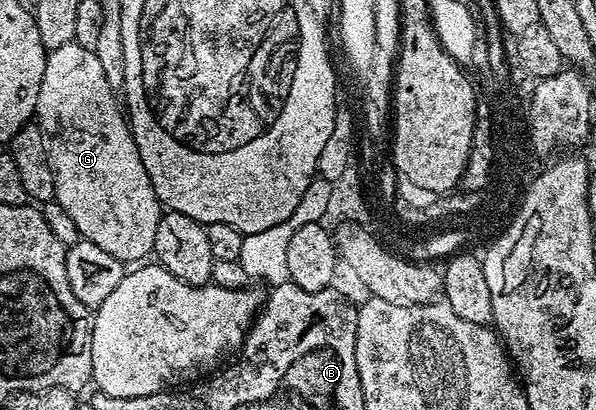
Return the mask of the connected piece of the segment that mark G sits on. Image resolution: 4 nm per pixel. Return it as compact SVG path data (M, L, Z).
M75 41L48 50L45 76L41 76L41 92L37 92L34 121L47 140L47 155L51 158L55 173L53 200L69 212L73 224L77 224L80 239L97 244L97 248L109 252L109 256L117 256L117 260L124 264L142 263L146 259L143 257L150 255L155 248L161 203L153 192L145 164L141 164L141 152L137 152L124 107L116 91L109 88L105 71L97 61L94 50L81 48L81 44Z

